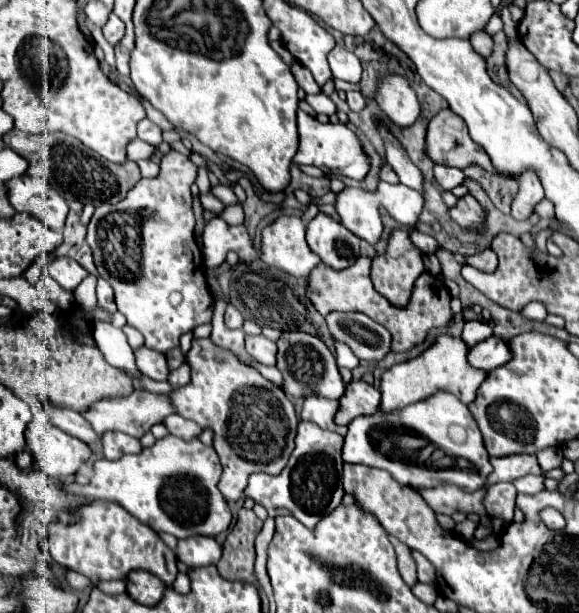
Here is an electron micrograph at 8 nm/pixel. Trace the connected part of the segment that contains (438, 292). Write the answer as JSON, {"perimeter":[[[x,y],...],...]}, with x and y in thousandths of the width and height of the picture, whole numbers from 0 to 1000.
{"perimeter":[[[625,416],[618,426],[601,436],[577,442],[553,429],[532,452],[528,465],[528,485],[539,491],[546,507],[553,514],[563,514],[570,507],[622,507],[656,530],[663,530],[677,546],[677,573],[694,576],[705,573],[739,550],[739,543],[753,533],[777,533],[781,530],[781,507],[777,507],[777,478],[767,462],[756,458],[756,452],[743,445],[729,445],[715,462],[715,478],[708,481],[705,498],[684,501],[667,485],[656,485],[656,478],[646,471],[639,455],[639,429],[642,423]]]}

